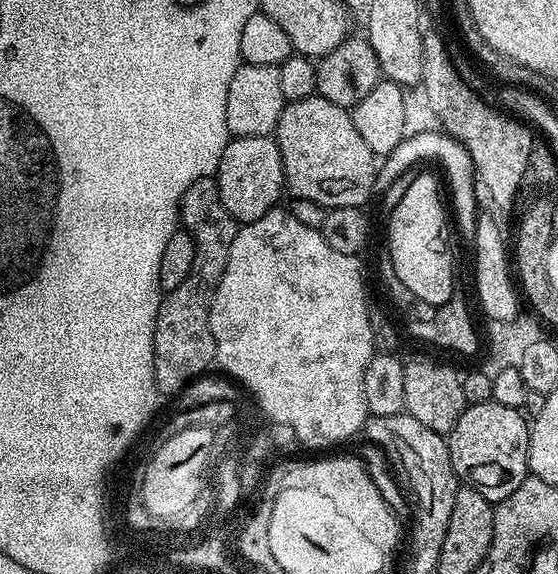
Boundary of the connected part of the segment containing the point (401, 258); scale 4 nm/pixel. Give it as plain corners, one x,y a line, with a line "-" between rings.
415,173
412,184
394,210
389,211
390,227
386,242
390,245
390,266
407,295
432,307
445,304
456,287
454,254
450,251
450,226
446,223
448,206
442,203
438,182
430,174

